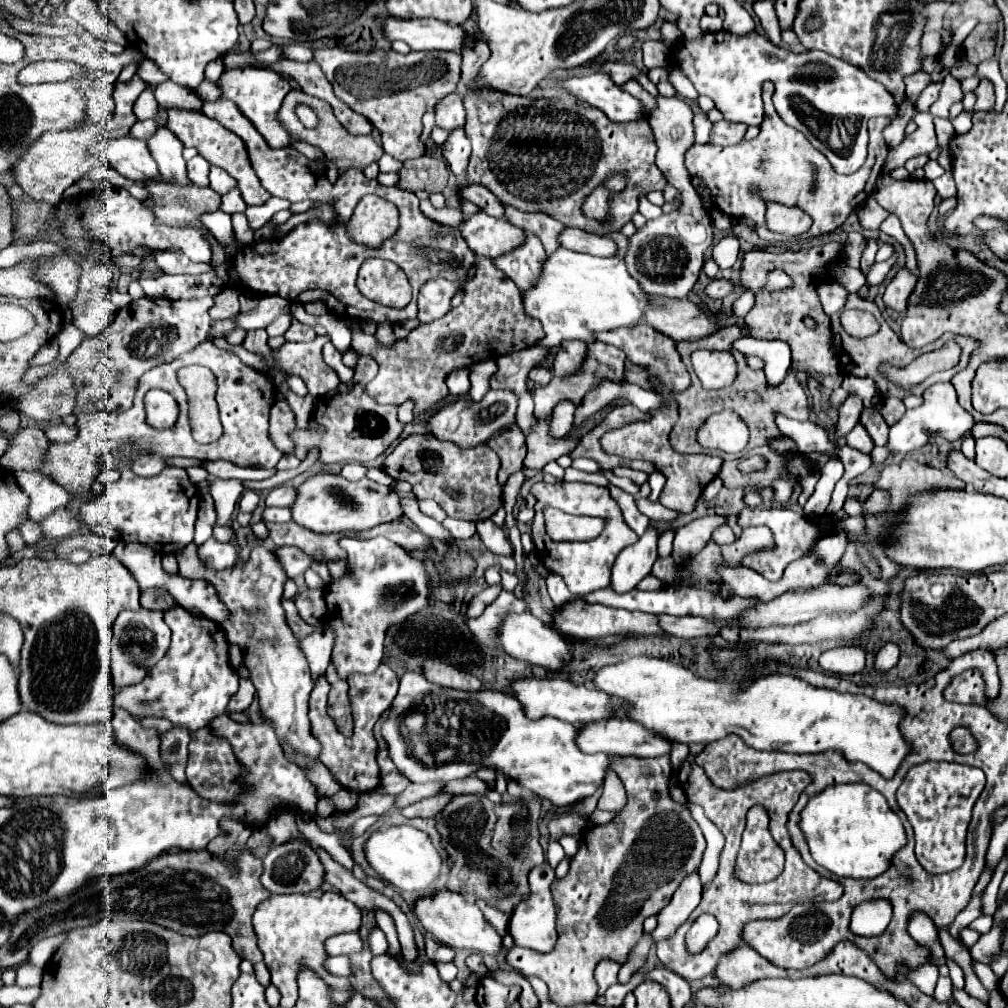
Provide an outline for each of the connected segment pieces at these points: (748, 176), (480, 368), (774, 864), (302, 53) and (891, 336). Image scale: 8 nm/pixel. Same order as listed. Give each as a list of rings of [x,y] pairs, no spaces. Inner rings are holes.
[[[765,83],[763,101],[765,117],[761,123],[759,135],[749,143],[739,143],[733,147],[719,147],[713,143],[693,145],[685,153],[685,165],[689,173],[701,175],[711,189],[717,207],[721,207],[731,217],[749,217],[757,225],[757,235],[765,241],[781,241],[779,233],[773,233],[765,225],[765,213],[769,203],[781,203],[799,207],[813,217],[813,227],[807,231],[807,237],[831,233],[837,229],[855,209],[865,201],[881,175],[887,143],[883,139],[883,129],[891,123],[891,117],[873,117],[869,119],[869,153],[865,165],[853,175],[839,175],[833,171],[828,159],[817,149],[811,147],[810,141],[797,129],[785,125],[777,115],[773,101],[773,83]],[[751,187],[759,193],[751,193]]]
[[[493,359],[489,361],[479,361],[477,365],[469,367],[469,379],[471,379],[471,399],[479,401],[487,391],[489,391],[489,381],[497,373],[497,363]]]
[[[761,805],[751,807],[747,813],[747,827],[735,869],[737,877],[747,883],[765,883],[783,871],[783,849],[771,837],[769,815]]]
[[[289,43],[283,47],[285,49],[285,57],[295,59],[295,61],[313,61],[313,51],[307,45],[297,45],[297,43]]]
[[[849,295],[849,297],[847,297],[845,309],[863,309],[863,311],[869,311],[869,313],[873,313],[875,319],[879,321],[879,331],[877,331],[875,335],[865,337],[865,339],[853,339],[853,337],[849,337],[849,335],[839,327],[839,321],[837,321],[839,315],[831,315],[831,329],[833,329],[835,335],[839,335],[839,337],[837,337],[837,339],[839,339],[839,341],[837,341],[837,351],[839,351],[841,365],[847,367],[847,371],[849,371],[851,375],[855,375],[855,377],[871,377],[871,379],[877,381],[877,379],[881,377],[881,375],[877,373],[877,367],[879,367],[881,361],[889,361],[891,365],[897,365],[897,367],[907,367],[907,365],[909,365],[913,359],[917,359],[919,355],[929,353],[929,351],[935,351],[935,349],[939,349],[939,347],[943,345],[943,339],[939,339],[939,341],[935,341],[935,343],[931,343],[931,345],[927,345],[927,347],[923,347],[923,349],[909,349],[909,347],[895,335],[895,331],[885,323],[885,319],[881,317],[877,305],[871,303],[871,301],[863,301],[863,299],[859,299],[857,295]]]

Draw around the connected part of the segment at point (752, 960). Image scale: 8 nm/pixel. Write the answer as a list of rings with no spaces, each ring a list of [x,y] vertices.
[[[747,943],[733,949],[733,953],[729,953],[713,973],[727,989],[741,989],[741,985],[751,985],[753,981],[769,977],[787,977],[785,969],[771,965],[765,957],[749,949]]]

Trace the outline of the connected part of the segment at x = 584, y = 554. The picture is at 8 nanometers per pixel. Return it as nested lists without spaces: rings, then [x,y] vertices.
[[[543,481],[535,483],[531,493],[537,497],[535,519],[533,519],[533,525],[531,525],[531,535],[533,535],[533,545],[535,545],[539,561],[549,571],[561,575],[563,581],[567,583],[569,591],[575,597],[581,597],[581,595],[587,595],[591,591],[609,587],[611,567],[613,567],[617,555],[621,553],[621,549],[625,549],[627,545],[633,545],[639,539],[625,525],[625,521],[621,517],[621,511],[619,511],[619,505],[611,499],[609,489],[607,487],[599,487],[597,489],[597,501],[593,501],[593,509],[597,509],[597,513],[601,513],[601,519],[605,521],[605,529],[601,531],[601,535],[595,537],[595,539],[589,539],[589,541],[563,541],[563,543],[557,543],[557,541],[547,537],[545,525],[543,525],[543,511],[545,511],[545,507],[549,507],[549,499],[553,499],[553,503],[551,503],[553,507],[565,505],[565,497],[569,497],[569,493],[565,493],[565,481],[563,483],[555,483],[555,485],[549,485],[549,483],[543,483]]]

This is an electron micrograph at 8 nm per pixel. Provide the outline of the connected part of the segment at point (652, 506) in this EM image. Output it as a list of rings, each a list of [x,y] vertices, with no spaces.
[[[637,497],[637,499],[635,499],[635,503],[637,503],[637,507],[639,507],[639,511],[641,511],[643,515],[647,515],[649,519],[655,519],[655,521],[665,519],[667,523],[671,523],[671,521],[679,515],[677,511],[671,511],[671,509],[663,507],[661,503],[651,503],[651,501],[643,499],[643,497]]]

